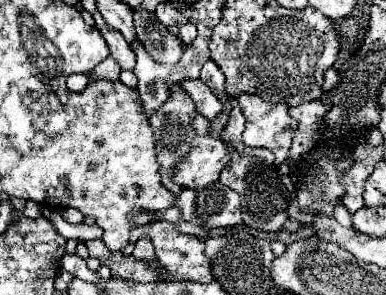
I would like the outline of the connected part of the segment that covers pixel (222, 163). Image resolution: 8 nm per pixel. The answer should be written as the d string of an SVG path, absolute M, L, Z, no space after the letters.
M197 136L193 140L193 152L189 154L189 158L173 168L175 182L183 188L201 190L217 182L229 162L231 158L225 142L211 136Z

